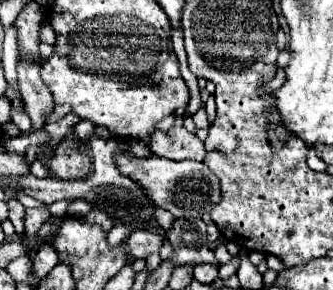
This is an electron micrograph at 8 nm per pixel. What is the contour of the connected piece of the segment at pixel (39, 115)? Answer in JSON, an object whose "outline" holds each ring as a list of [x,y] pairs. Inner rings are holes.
{"outline":[[[19,65],[19,91],[25,101],[25,111],[33,123],[33,131],[41,129],[45,125],[45,115],[53,111],[53,95],[45,87],[39,65]]]}

